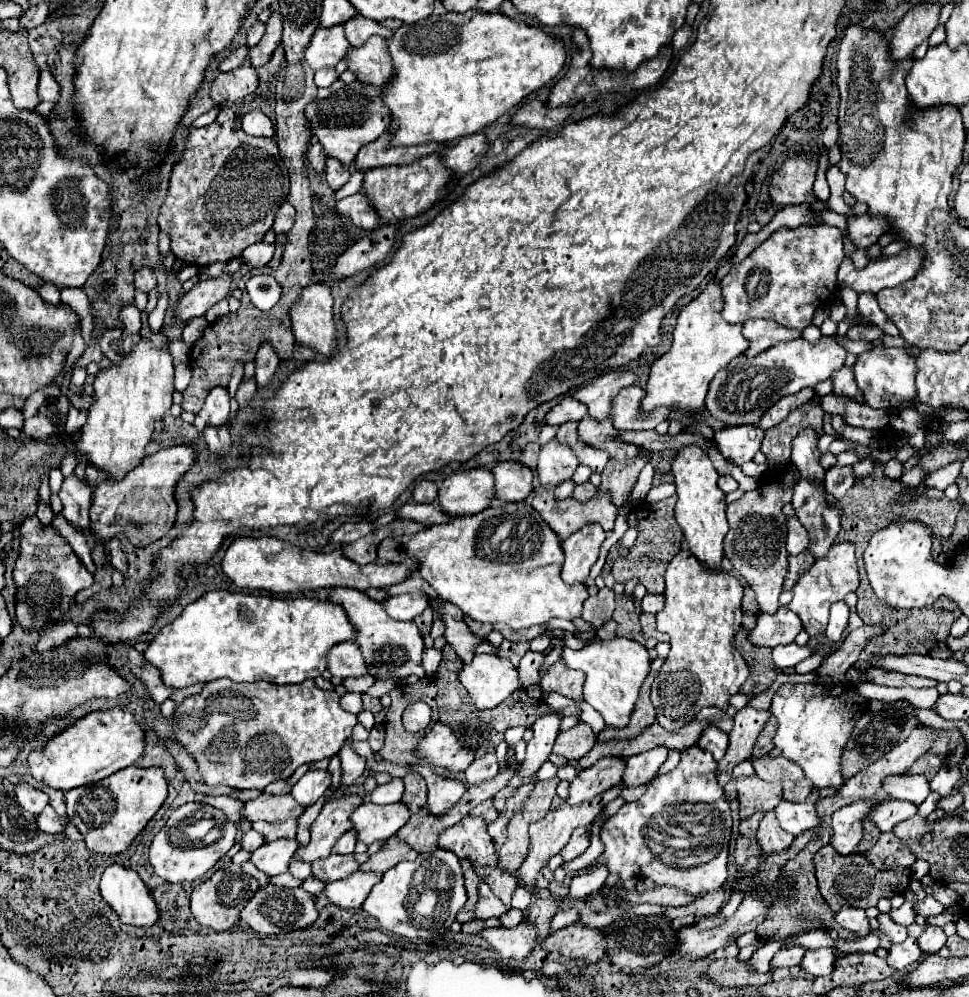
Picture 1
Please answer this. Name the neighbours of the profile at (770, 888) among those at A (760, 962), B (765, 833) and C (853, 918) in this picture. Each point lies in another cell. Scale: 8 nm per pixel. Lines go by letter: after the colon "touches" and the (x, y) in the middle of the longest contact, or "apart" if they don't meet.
A: touches (777, 939)
B: touches (783, 850)
C: touches (845, 928)

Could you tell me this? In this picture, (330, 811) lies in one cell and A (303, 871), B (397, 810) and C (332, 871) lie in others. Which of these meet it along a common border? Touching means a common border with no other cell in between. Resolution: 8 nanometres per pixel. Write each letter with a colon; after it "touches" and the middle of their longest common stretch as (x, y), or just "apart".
A: touches (302, 860)
B: touches (355, 810)
C: touches (321, 858)

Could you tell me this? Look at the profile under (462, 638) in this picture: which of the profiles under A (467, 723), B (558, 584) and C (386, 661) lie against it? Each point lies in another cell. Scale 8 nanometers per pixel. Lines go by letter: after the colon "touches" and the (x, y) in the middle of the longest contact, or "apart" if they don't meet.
A: touches (455, 652)
B: touches (455, 605)
C: apart

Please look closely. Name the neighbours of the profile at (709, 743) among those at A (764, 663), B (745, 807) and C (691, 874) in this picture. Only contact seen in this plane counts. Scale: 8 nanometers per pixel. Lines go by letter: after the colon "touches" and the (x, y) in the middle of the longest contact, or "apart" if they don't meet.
A: apart
B: apart
C: touches (709, 751)

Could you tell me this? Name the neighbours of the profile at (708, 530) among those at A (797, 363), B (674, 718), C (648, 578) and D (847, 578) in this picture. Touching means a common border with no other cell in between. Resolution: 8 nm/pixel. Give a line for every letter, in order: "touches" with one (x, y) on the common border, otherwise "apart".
A: apart
B: touches (700, 561)
C: touches (677, 522)
D: apart

